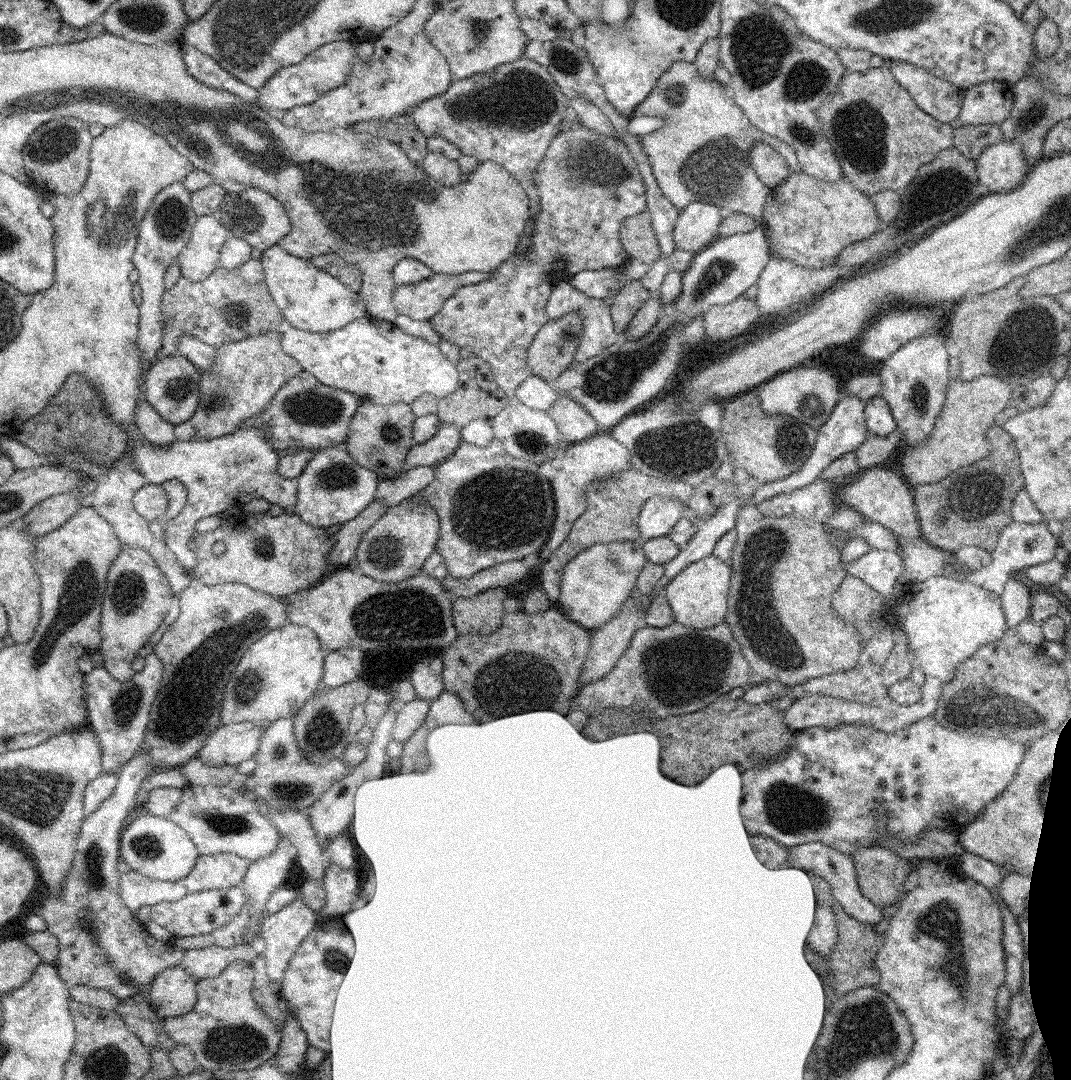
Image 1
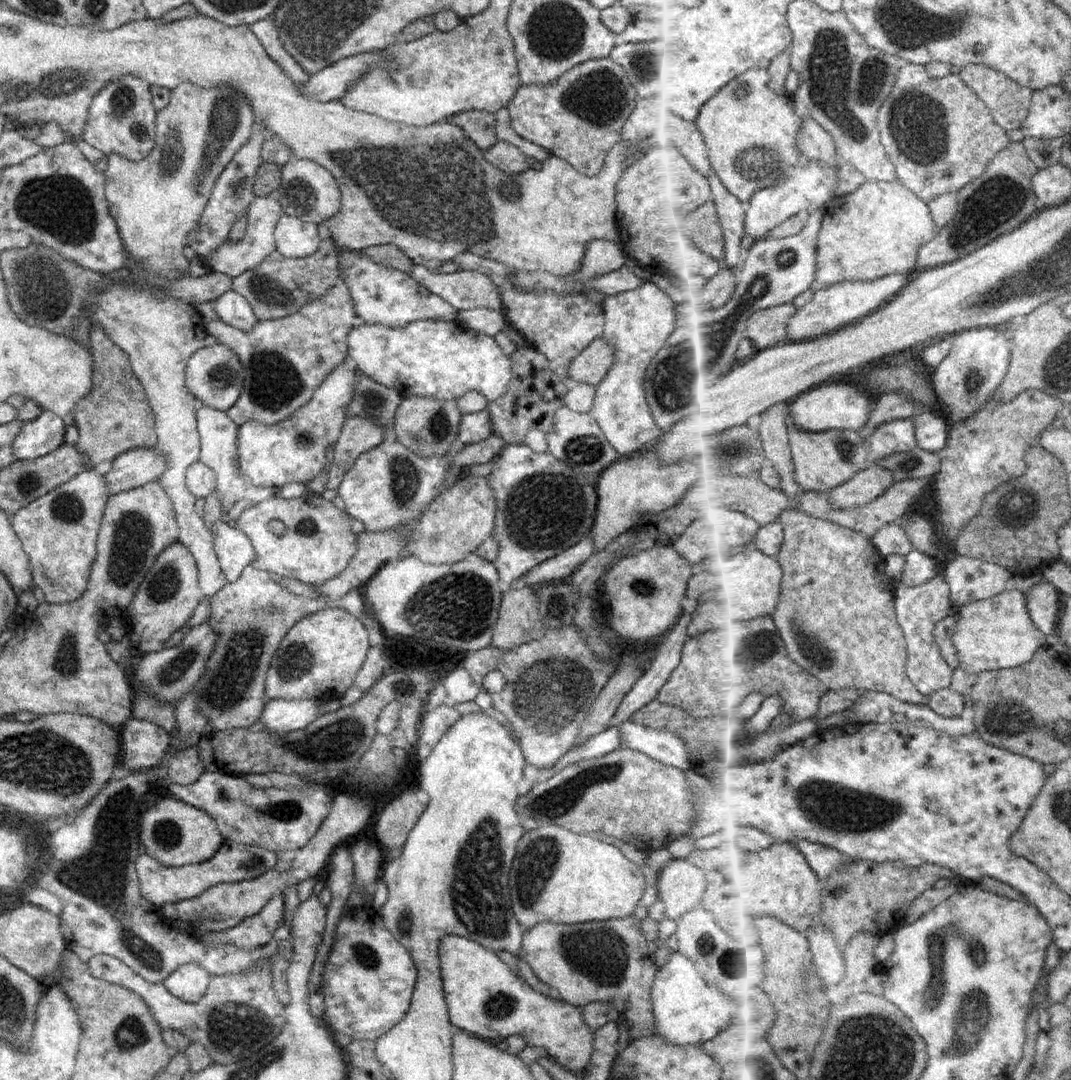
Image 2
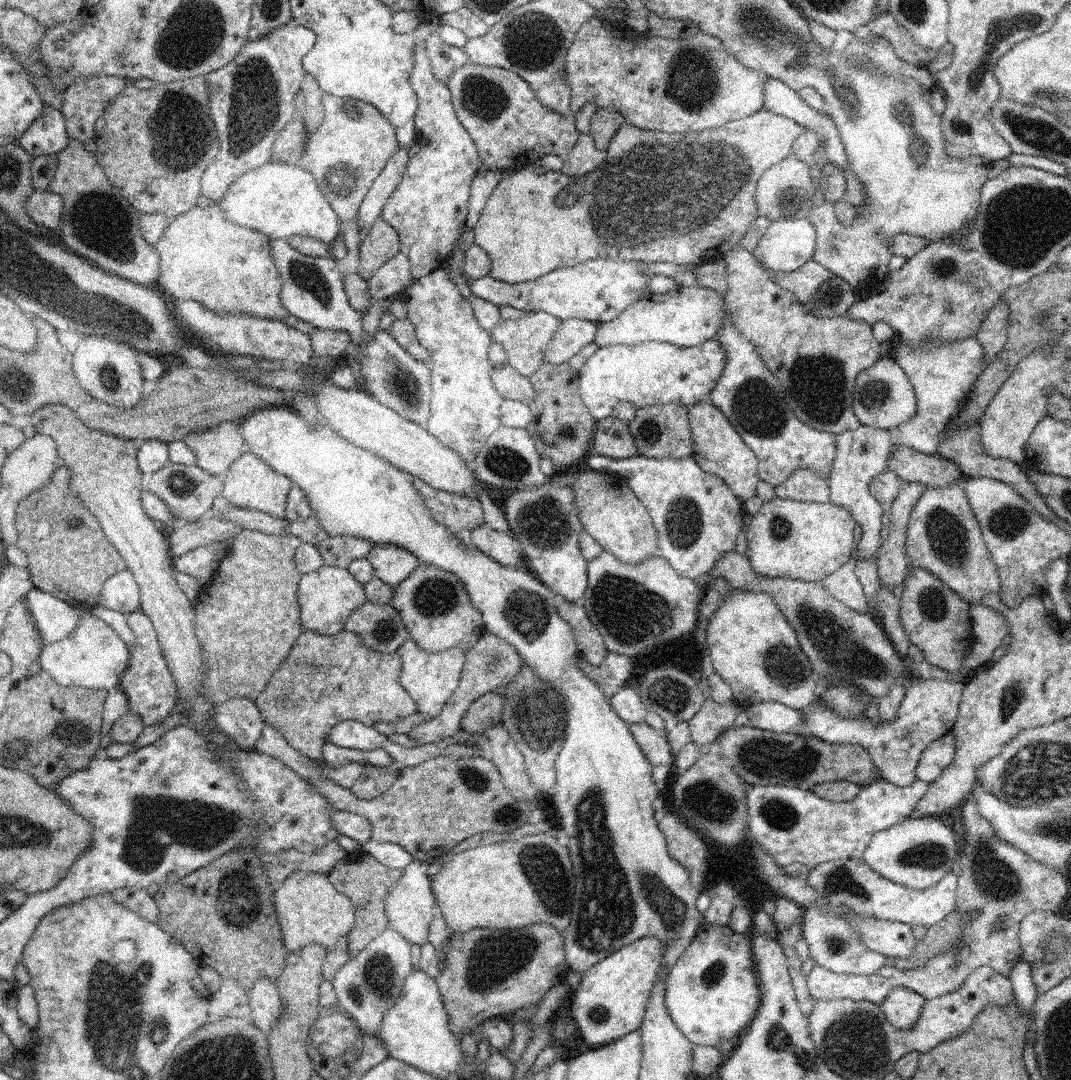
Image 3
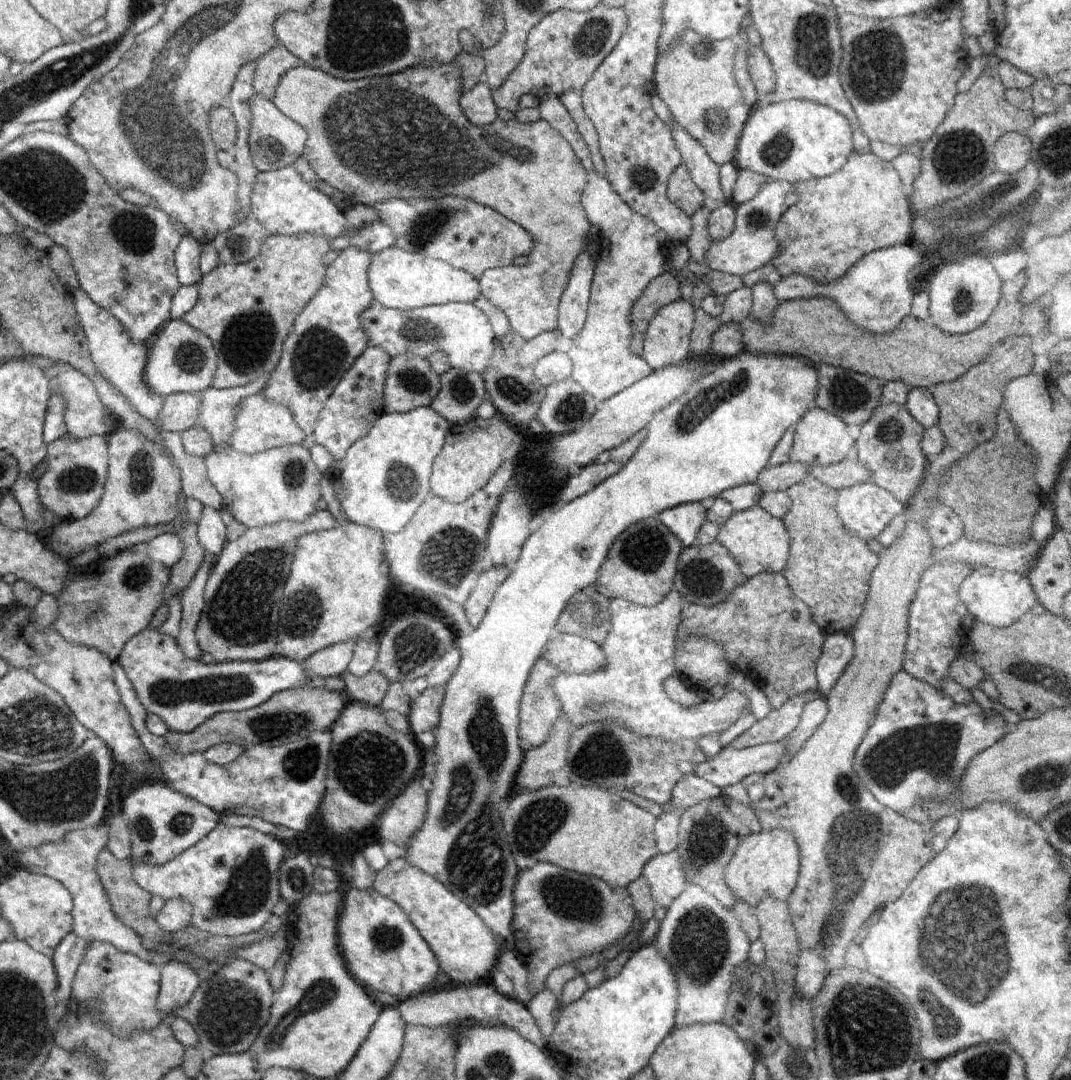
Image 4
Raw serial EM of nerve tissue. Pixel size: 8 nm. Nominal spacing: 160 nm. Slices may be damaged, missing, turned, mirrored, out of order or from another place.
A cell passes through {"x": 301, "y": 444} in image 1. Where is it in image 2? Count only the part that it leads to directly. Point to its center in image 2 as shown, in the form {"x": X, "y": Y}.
{"x": 372, "y": 401}

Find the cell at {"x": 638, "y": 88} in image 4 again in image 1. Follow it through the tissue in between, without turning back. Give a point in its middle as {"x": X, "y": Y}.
{"x": 588, "y": 184}

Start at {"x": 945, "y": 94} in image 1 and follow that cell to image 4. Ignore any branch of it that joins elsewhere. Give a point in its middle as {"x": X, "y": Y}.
{"x": 976, "y": 15}

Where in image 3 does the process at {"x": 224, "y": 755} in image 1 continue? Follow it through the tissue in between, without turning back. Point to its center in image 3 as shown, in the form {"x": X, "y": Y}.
{"x": 770, "y": 717}

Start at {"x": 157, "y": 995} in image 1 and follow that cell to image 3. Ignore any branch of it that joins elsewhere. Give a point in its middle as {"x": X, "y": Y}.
{"x": 902, "y": 1009}

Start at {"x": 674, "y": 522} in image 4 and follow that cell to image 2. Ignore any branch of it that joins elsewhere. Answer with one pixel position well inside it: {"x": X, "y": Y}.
{"x": 703, "y": 538}

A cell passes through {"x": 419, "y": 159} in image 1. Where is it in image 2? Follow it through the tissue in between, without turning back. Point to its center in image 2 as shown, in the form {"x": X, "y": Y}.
{"x": 481, "y": 128}

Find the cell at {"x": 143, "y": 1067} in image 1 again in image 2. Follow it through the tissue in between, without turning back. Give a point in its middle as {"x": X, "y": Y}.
{"x": 122, "y": 1049}

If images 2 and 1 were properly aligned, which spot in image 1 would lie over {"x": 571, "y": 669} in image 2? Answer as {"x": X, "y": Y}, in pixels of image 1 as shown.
{"x": 533, "y": 669}

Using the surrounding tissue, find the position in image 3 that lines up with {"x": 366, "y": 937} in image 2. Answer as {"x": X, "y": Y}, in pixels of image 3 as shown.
{"x": 717, "y": 948}

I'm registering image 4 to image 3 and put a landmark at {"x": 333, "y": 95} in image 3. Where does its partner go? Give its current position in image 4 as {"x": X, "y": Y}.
{"x": 730, "y": 41}

